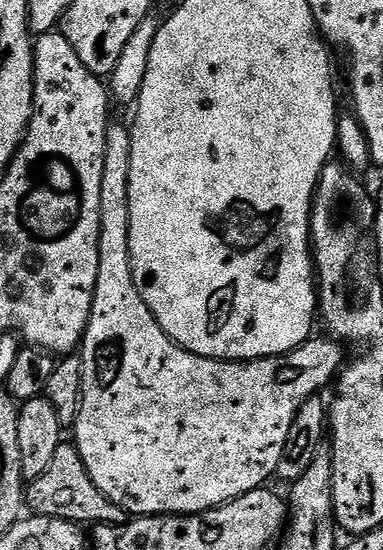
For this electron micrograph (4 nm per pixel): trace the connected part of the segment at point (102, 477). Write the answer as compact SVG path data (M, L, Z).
M111 123L106 130L104 142L104 178L100 178L100 270L96 272L96 290L92 298L92 310L86 323L86 334L80 345L82 357L82 401L76 422L72 426L72 443L92 482L96 482L96 490L104 494L116 506L120 506L131 517L140 516L197 516L213 512L222 504L231 504L236 498L248 494L252 490L263 487L269 476L278 471L280 454L284 454L284 442L288 438L288 430L292 430L292 422L296 422L296 414L304 402L319 395L322 387L333 381L344 367L342 360L343 345L333 338L317 340L311 338L298 348L293 348L284 356L269 356L263 360L213 360L197 356L175 344L168 334L156 322L152 310L140 298L140 290L136 290L136 282L132 278L132 262L130 261L130 203L128 202L128 182L132 174L132 132L122 124Z

